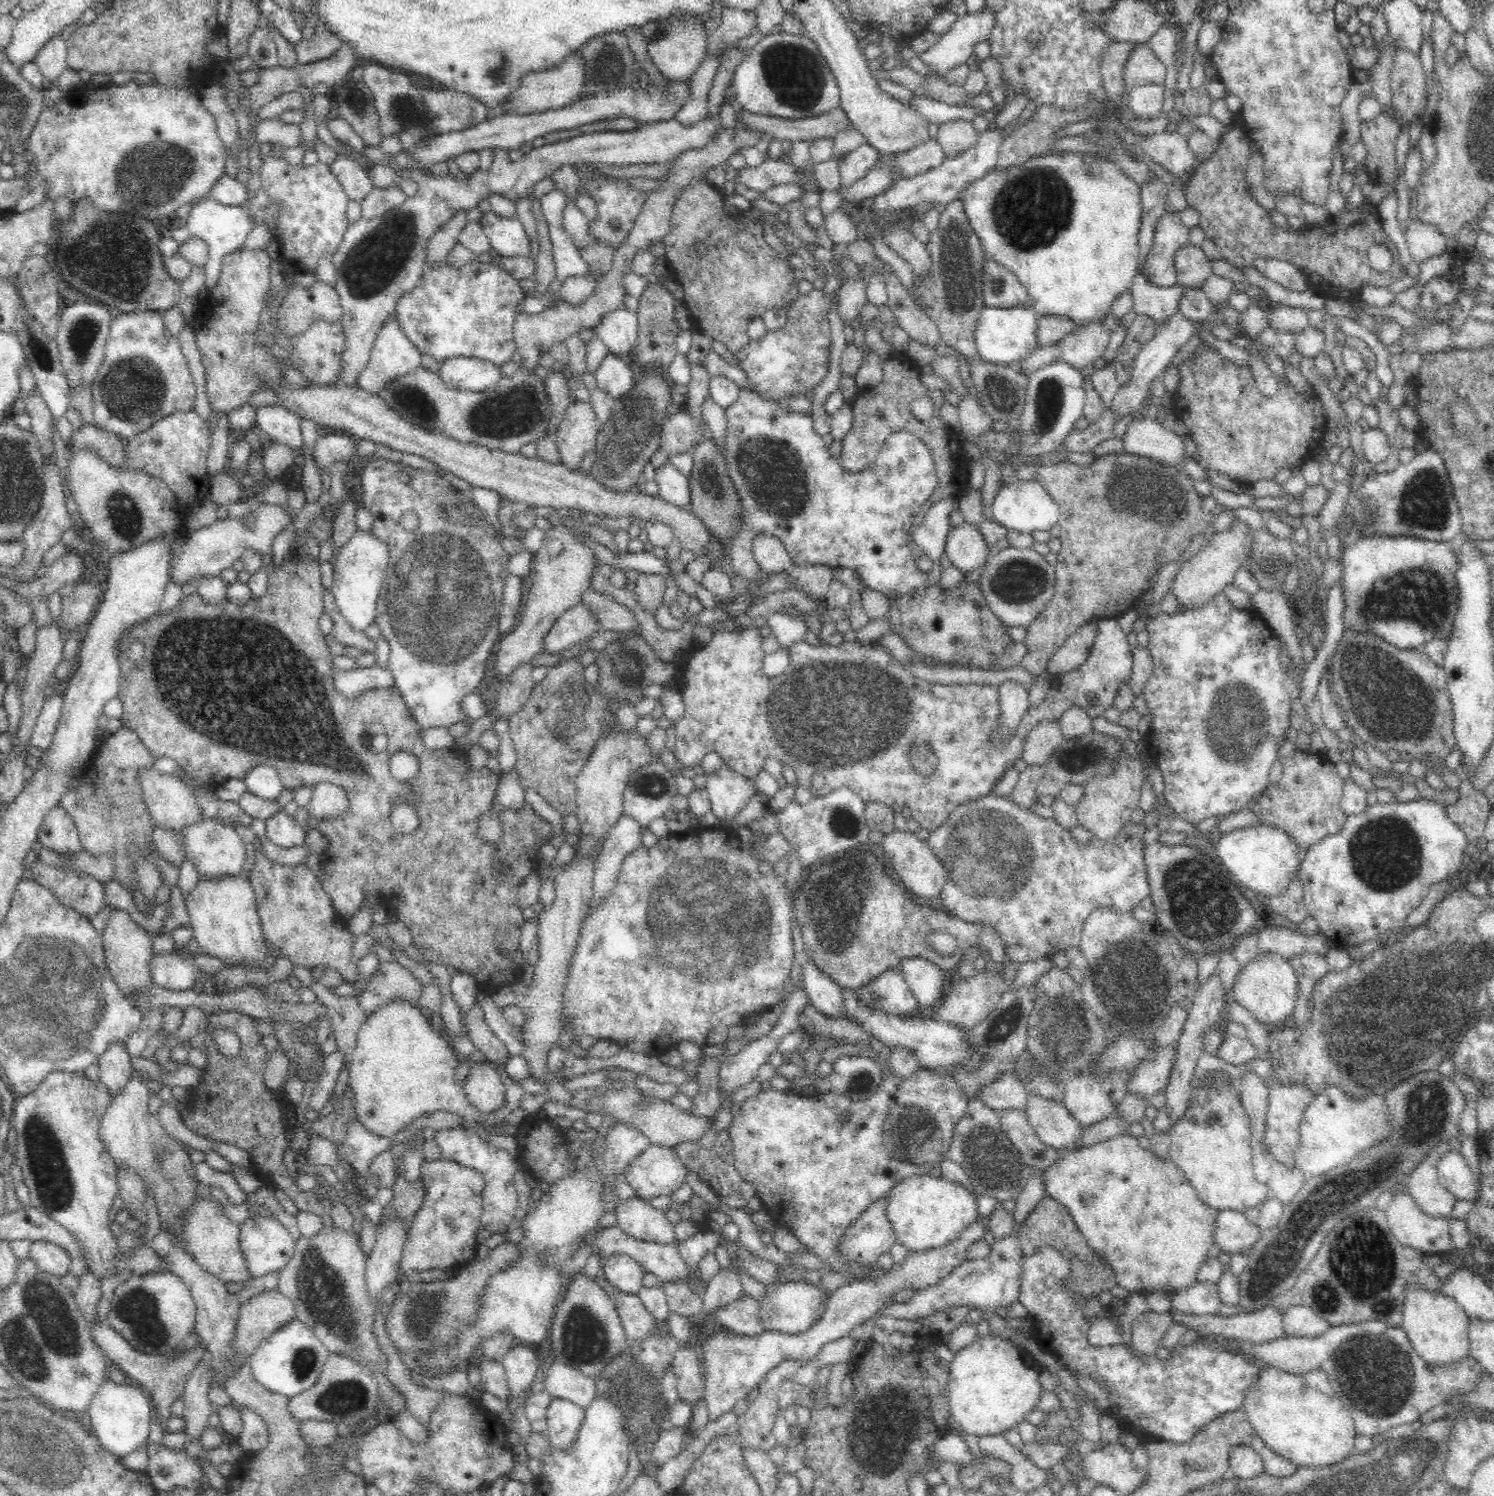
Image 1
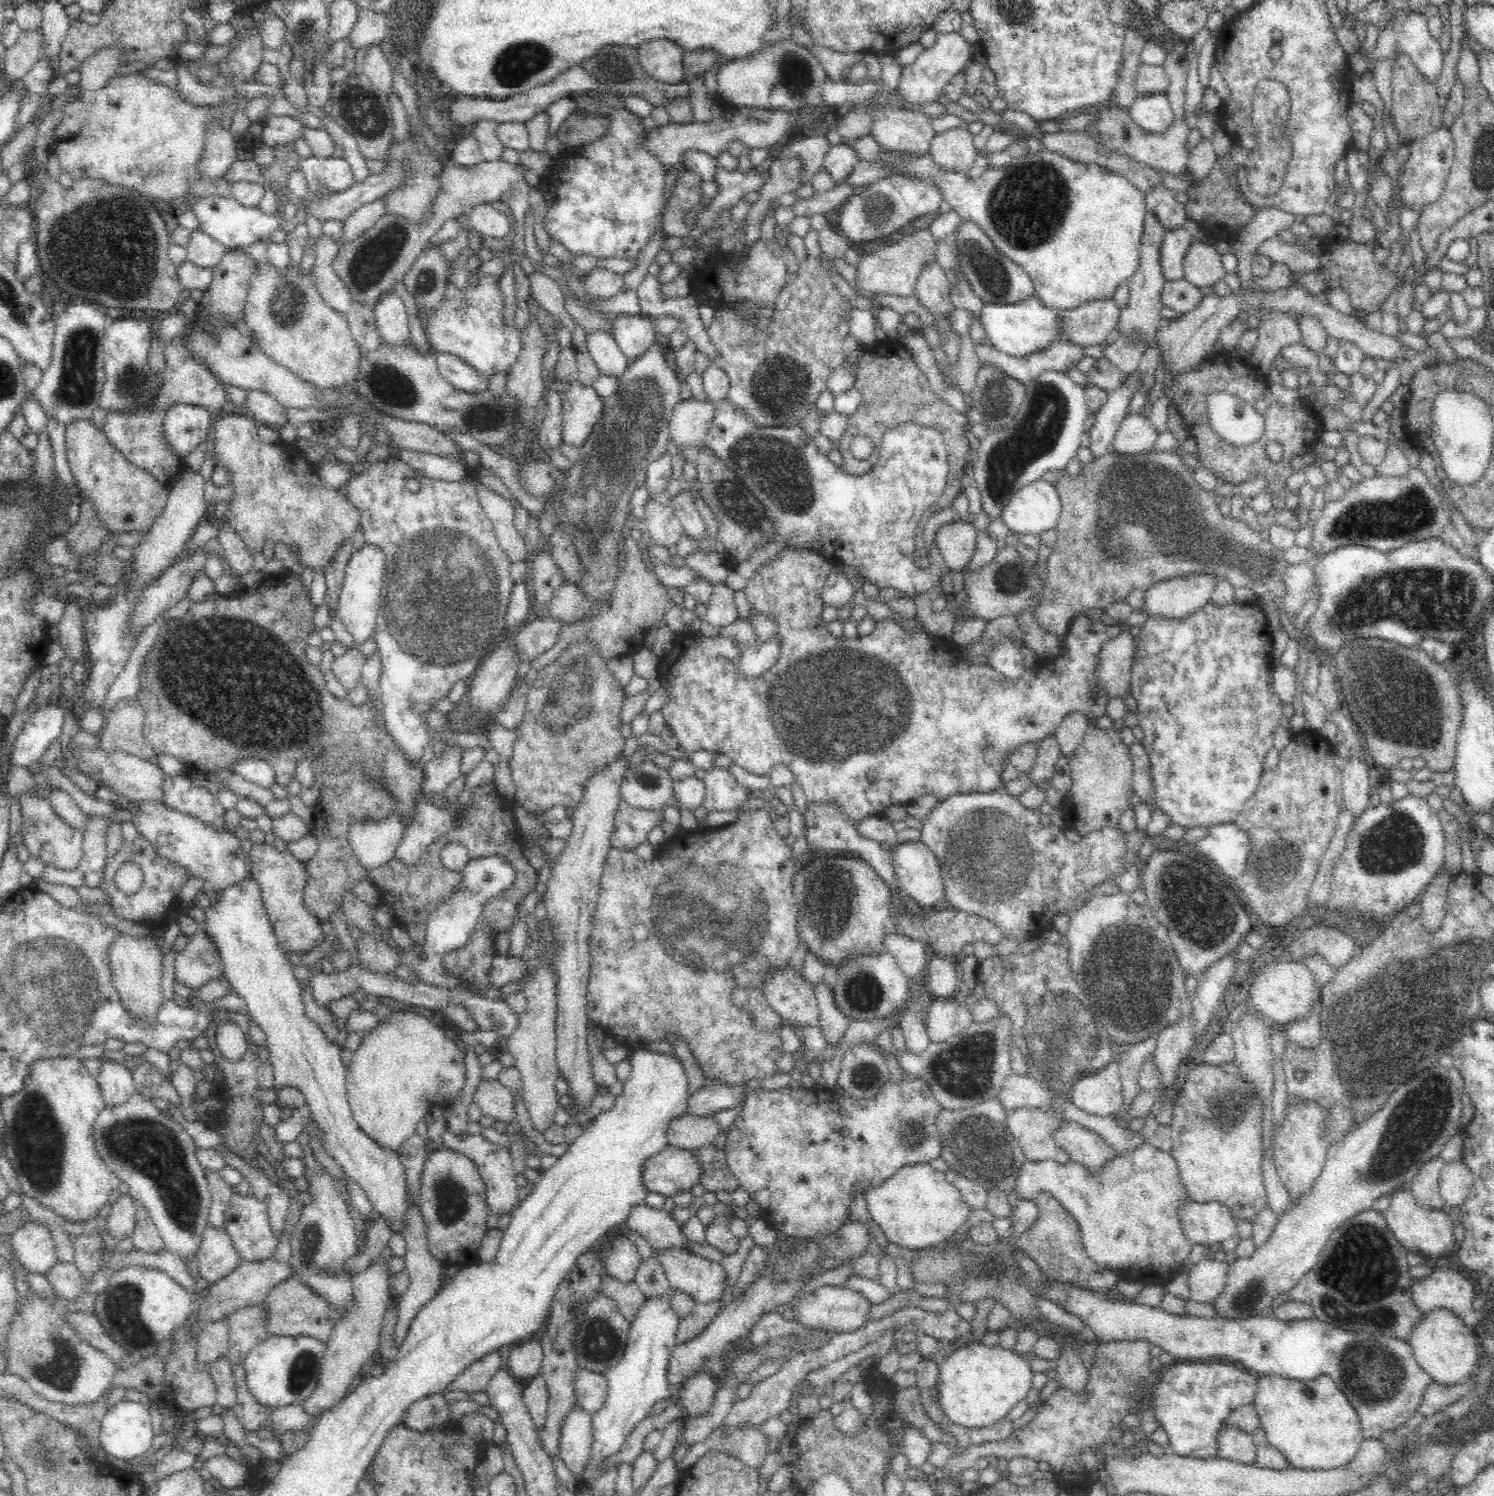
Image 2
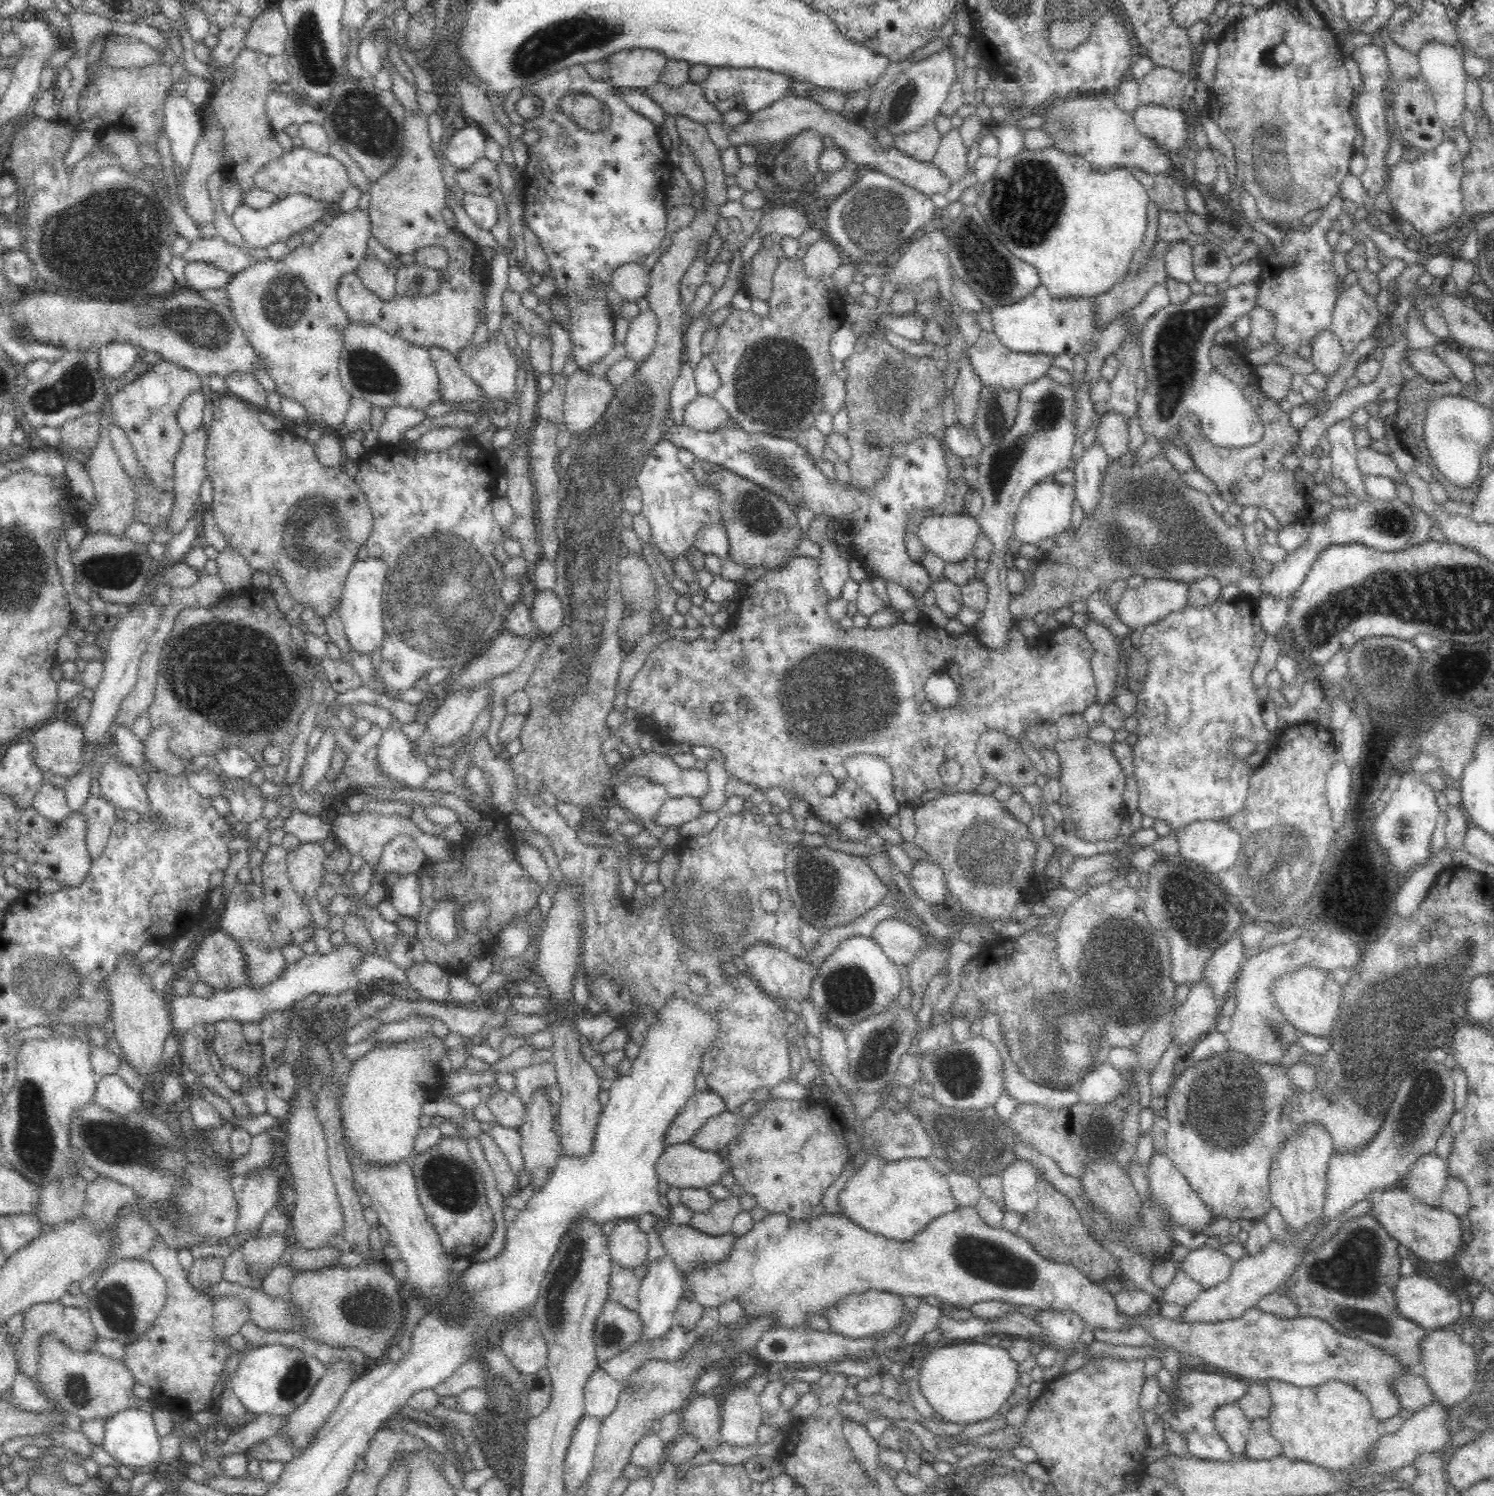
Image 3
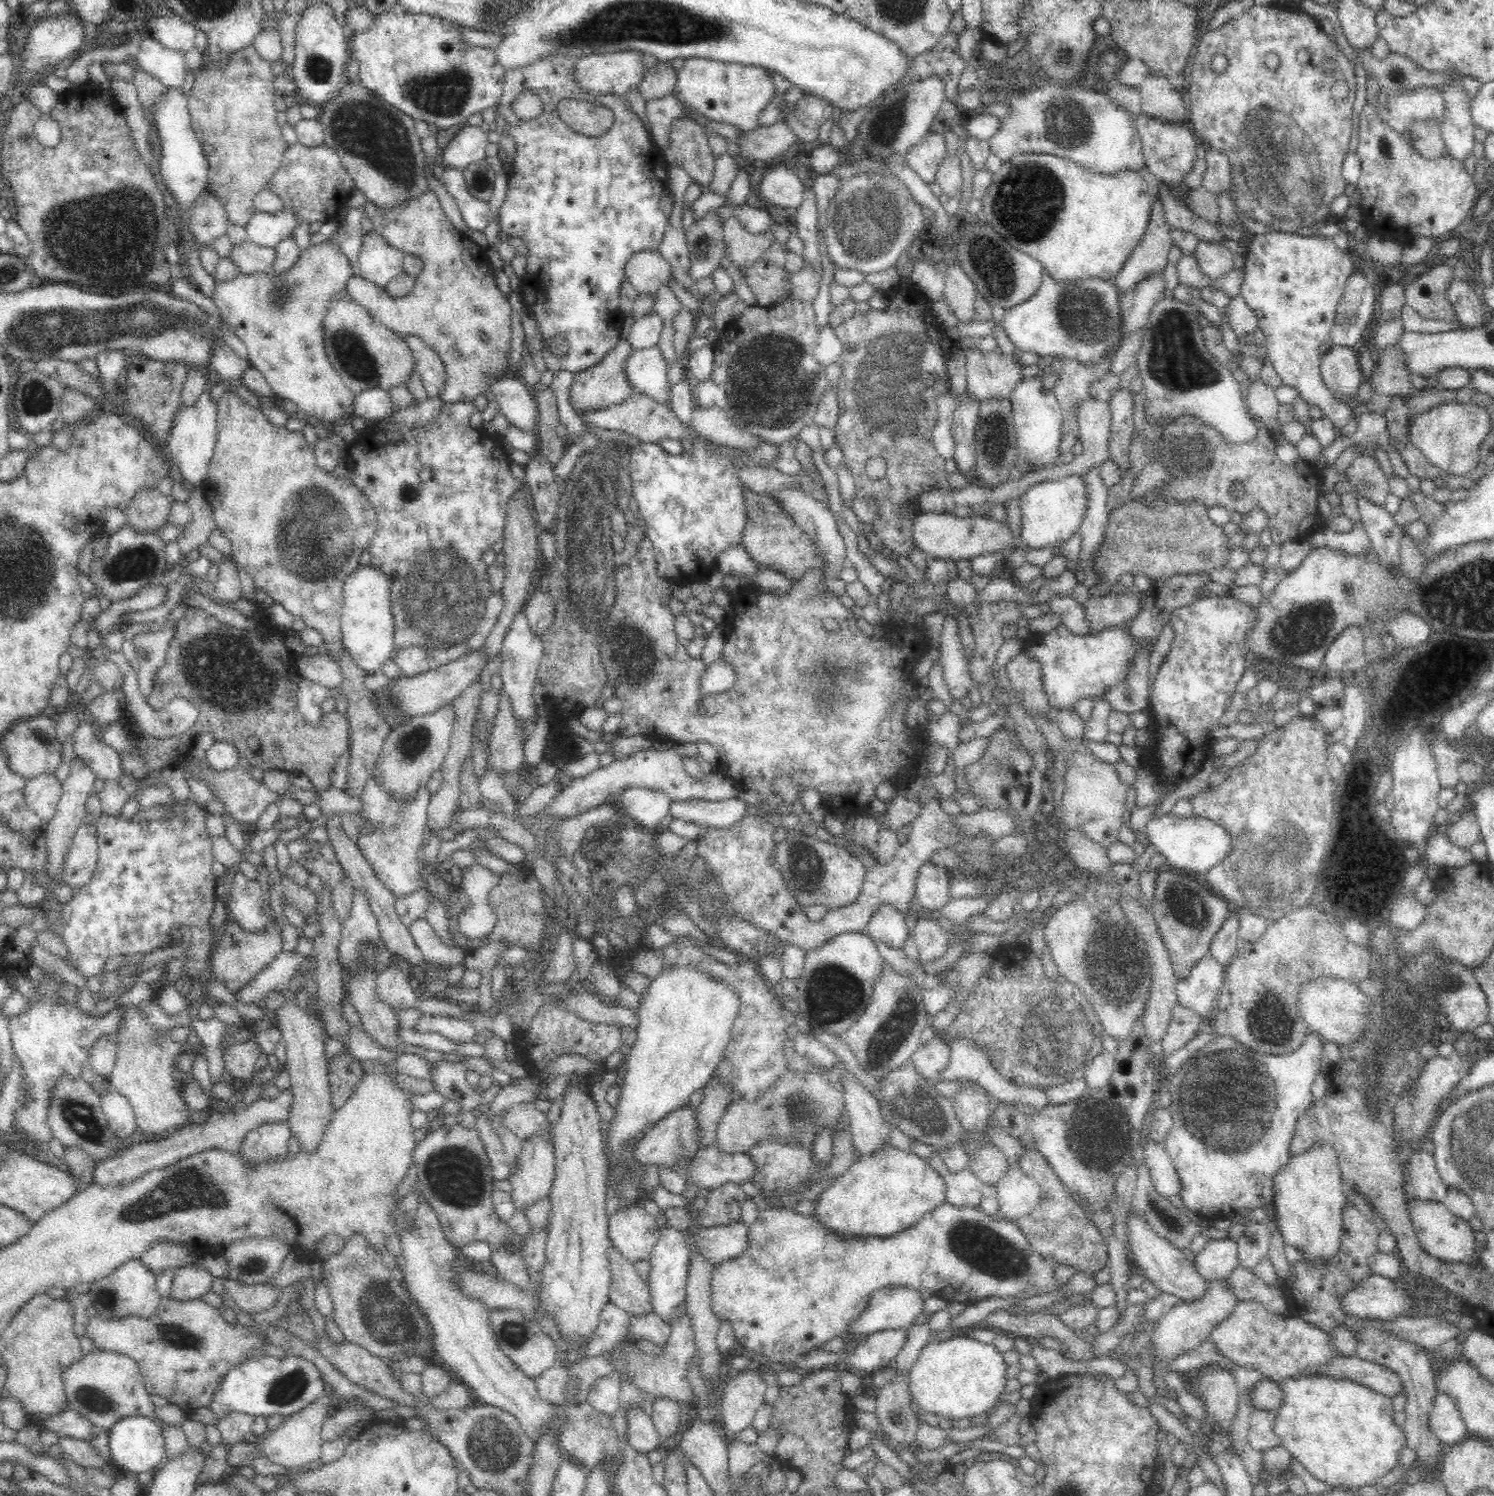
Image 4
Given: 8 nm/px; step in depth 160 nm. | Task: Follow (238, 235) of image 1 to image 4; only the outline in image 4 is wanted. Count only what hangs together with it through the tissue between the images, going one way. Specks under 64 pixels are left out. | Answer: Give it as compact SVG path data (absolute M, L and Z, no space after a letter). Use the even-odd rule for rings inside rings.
M291 206L272 214L256 211L245 226L246 238L260 247L276 248L279 242L292 236L299 224L297 212Z

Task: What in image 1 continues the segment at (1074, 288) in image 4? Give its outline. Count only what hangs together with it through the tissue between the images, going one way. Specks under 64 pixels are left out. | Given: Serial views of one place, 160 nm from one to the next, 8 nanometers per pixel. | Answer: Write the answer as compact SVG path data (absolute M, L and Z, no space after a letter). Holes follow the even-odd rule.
M1030 305L1018 308L984 308L975 331L977 360L998 366L1020 364L1037 350L1037 316Z

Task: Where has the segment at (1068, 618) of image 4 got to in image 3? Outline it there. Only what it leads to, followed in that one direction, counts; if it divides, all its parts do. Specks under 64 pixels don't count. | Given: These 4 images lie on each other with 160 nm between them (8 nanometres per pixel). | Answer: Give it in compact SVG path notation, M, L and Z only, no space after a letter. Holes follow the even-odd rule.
M1095 621L1081 628L1086 638L1094 646L1094 656L1090 662L1094 685L1096 685L1096 698L1099 705L1106 704L1114 698L1116 690L1116 677L1120 664L1121 641L1110 629Z

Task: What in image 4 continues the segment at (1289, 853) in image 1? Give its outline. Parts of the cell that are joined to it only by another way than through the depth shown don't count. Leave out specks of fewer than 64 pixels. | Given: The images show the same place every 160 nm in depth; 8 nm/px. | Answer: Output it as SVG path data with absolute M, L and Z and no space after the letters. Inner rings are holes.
M1168 813L1163 818L1151 820L1146 826L1146 834L1170 867L1190 874L1201 873L1203 876L1234 852L1232 838L1222 826L1194 814L1189 818L1174 818Z

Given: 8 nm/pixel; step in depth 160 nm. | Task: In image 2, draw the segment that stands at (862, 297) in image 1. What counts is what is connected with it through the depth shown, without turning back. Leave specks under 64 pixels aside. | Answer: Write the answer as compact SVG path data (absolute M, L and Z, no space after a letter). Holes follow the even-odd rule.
M929 229L913 230L893 238L884 248L874 254L862 255L856 264L854 284L851 286L856 298L864 294L887 294L894 296L912 296L918 272L924 262L935 258L936 241Z

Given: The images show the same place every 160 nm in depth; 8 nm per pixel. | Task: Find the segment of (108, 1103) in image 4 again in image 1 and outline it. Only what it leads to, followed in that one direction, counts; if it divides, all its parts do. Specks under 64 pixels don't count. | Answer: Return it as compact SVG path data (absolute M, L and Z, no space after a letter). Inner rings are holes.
M114 1040L99 1058L99 1080L111 1094L118 1094L129 1082L132 1071L131 1056L126 1047L127 1040Z

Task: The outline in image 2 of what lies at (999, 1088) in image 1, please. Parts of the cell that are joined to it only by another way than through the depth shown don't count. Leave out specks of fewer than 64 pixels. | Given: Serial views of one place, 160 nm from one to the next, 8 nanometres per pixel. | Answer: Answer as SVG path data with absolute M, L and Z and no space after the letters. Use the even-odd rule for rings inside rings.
M1014 1071L1006 1078L997 1094L1004 1112L1015 1108L1042 1108L1050 1106L1050 1091L1036 1078L1024 1078Z

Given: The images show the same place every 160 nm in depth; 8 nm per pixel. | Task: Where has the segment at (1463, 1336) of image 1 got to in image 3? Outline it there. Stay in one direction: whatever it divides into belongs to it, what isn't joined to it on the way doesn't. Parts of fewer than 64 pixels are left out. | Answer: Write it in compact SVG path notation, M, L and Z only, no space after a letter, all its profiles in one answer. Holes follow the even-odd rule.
M1440 1327L1430 1329L1421 1341L1421 1364L1423 1377L1427 1380L1434 1396L1443 1407L1452 1409L1469 1397L1477 1374L1476 1352L1461 1338L1461 1327Z

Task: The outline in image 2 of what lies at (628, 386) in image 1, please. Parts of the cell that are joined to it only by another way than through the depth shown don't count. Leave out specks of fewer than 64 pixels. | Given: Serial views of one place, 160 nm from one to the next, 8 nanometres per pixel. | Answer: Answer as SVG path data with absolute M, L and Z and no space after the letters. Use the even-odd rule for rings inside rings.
M594 331L587 336L588 351L593 357L600 376L615 378L620 382L630 363L628 358L619 350L611 334L605 331Z

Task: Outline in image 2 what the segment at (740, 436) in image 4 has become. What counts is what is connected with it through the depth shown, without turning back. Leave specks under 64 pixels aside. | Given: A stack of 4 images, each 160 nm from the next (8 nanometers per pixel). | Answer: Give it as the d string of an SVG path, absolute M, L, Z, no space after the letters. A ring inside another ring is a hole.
M686 400L680 402L668 422L669 438L676 447L699 448L714 418L715 404Z

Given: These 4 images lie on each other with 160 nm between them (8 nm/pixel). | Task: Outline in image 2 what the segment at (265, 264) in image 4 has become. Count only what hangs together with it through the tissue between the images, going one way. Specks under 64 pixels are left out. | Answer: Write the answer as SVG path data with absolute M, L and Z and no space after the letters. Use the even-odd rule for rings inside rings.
M200 230L192 233L185 247L186 258L196 266L205 269L213 269L220 262L225 249L224 246Z

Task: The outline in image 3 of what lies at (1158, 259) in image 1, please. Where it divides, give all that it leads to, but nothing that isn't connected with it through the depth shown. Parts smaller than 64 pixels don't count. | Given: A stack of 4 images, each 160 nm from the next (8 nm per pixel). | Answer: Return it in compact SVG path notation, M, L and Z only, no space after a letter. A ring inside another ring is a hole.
M1172 241L1164 252L1166 276L1182 283L1194 281L1192 272L1192 246L1182 241Z

